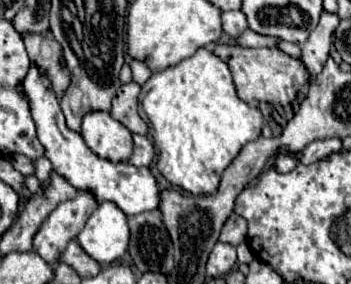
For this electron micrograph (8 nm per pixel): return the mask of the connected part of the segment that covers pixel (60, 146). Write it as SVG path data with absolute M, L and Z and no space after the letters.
M32 64L22 86L24 86L24 92L26 92L28 102L30 102L32 118L36 122L38 140L46 148L46 158L52 162L54 170L62 178L66 178L74 188L78 188L82 192L96 194L98 204L114 202L128 216L158 208L160 188L158 188L158 184L156 184L156 180L148 168L138 168L138 166L132 166L128 162L112 162L112 160L100 158L84 144L82 136L78 136L76 132L66 128L64 114L60 110L60 102L58 102L56 94L52 92L48 72L42 66Z

